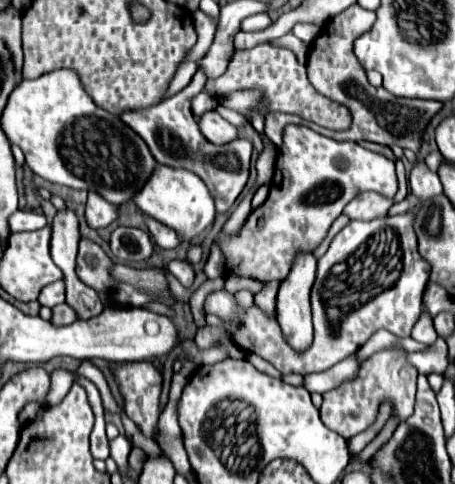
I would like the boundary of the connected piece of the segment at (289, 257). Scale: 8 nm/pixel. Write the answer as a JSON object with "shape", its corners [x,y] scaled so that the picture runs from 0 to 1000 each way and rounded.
{"shape":[[[633,258],[624,267],[620,304],[611,304],[607,349],[602,349],[589,411],[567,432],[558,432],[549,440],[532,477],[519,490],[497,494],[488,481],[479,486],[479,498],[484,498],[488,519],[497,527],[501,564],[554,572],[554,576],[567,576],[576,585],[598,581],[598,576],[620,581],[637,560],[646,527],[655,519],[690,519],[699,510],[699,502],[716,490],[734,452],[756,436],[756,428],[787,399],[831,395],[848,407],[866,407],[870,390],[875,390],[875,374],[870,374],[866,333],[848,329],[844,320],[809,312],[809,308],[791,304],[787,295],[734,291],[725,283],[712,283],[712,279],[677,267],[673,258]]]}

